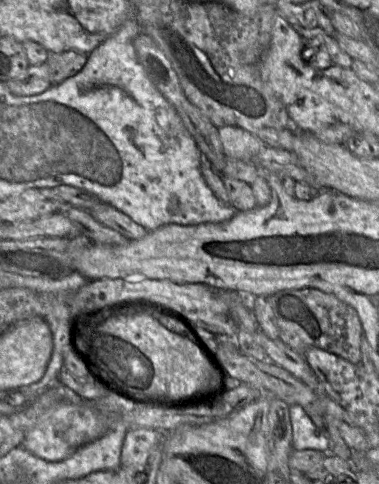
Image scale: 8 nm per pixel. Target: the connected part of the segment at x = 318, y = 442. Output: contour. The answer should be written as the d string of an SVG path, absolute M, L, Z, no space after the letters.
M298 404L289 406L294 450L312 449L330 453L330 440L325 428L317 427Z

